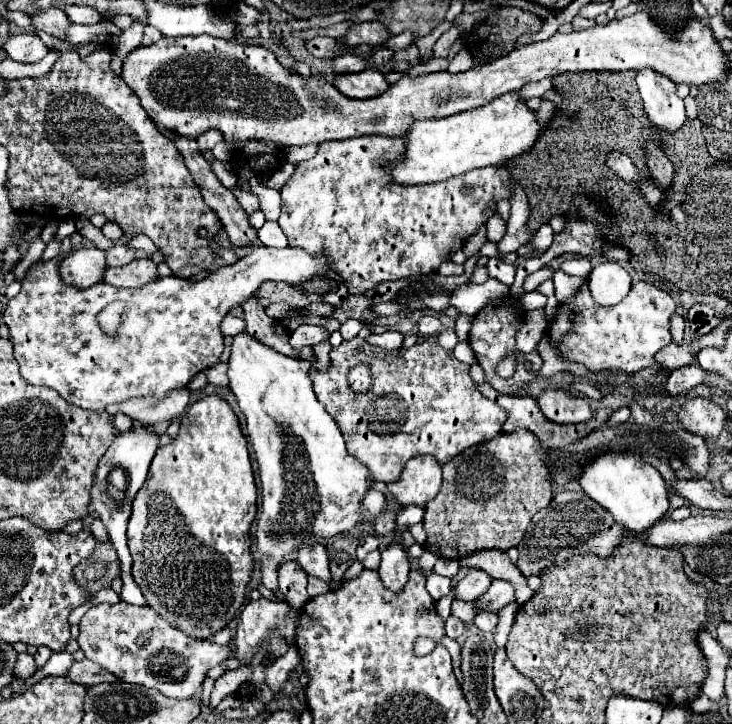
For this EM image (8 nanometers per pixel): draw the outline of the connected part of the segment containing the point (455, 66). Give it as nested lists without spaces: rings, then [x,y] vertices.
[[[464,47],[460,49],[460,53],[454,55],[454,59],[448,63],[448,71],[450,73],[460,73],[460,71],[468,71],[472,69],[472,57],[468,55],[468,51],[464,51]]]

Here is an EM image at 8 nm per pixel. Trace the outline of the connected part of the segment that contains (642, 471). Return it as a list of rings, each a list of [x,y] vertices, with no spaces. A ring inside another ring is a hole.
[[[606,453],[596,457],[580,477],[584,493],[600,503],[624,529],[644,535],[652,523],[658,523],[668,513],[668,483],[664,477],[642,457],[628,453]]]

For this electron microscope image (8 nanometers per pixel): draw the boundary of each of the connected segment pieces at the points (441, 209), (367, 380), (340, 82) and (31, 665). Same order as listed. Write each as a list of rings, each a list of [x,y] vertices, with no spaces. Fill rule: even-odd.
[[[376,135],[320,143],[316,157],[300,163],[292,177],[280,189],[282,213],[278,225],[288,237],[288,245],[302,247],[310,255],[326,253],[332,261],[332,269],[340,273],[342,279],[346,279],[346,287],[354,295],[364,293],[382,281],[434,273],[442,261],[448,261],[458,249],[462,249],[464,241],[478,231],[478,227],[484,223],[484,211],[490,209],[494,201],[510,197],[510,177],[504,167],[484,167],[480,171],[468,171],[468,175],[446,179],[444,183],[412,187],[392,183],[382,165],[388,163],[388,159],[400,159],[400,151],[404,151],[402,139]],[[464,185],[472,187],[470,197],[464,197],[460,193]]]
[[[360,363],[356,367],[352,367],[348,371],[348,383],[352,387],[352,391],[356,393],[366,393],[372,387],[372,373],[370,367],[366,367],[366,363]]]
[[[368,67],[360,73],[336,77],[334,87],[350,99],[372,99],[372,97],[384,93],[388,89],[388,83],[378,69]]]
[[[20,653],[14,673],[16,673],[18,677],[22,677],[22,679],[28,679],[30,675],[34,675],[34,673],[36,673],[36,661],[34,661],[34,657],[28,655],[28,653]]]

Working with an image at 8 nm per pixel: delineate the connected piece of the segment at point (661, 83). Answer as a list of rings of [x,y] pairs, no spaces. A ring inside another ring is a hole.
[[[652,69],[638,71],[636,83],[652,125],[662,133],[676,133],[686,121],[684,101],[676,95],[676,85]]]

